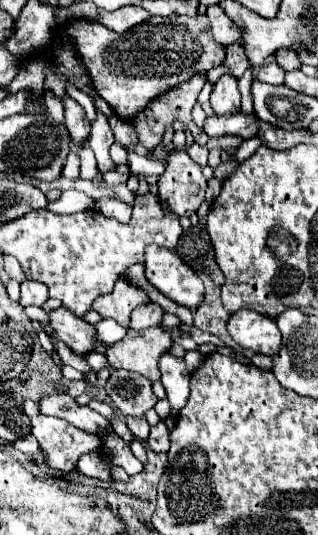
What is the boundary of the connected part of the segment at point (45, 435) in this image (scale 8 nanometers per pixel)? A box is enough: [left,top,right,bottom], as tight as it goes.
[31,415,103,473]

